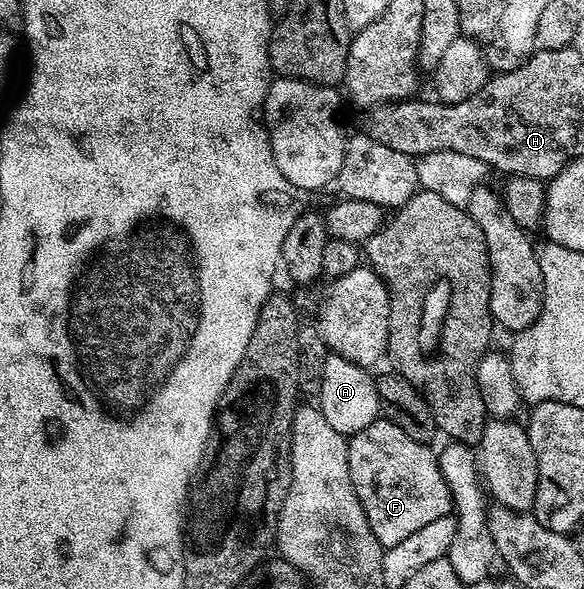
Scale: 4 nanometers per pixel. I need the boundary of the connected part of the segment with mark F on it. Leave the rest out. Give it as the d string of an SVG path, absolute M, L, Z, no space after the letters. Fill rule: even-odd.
M378 418L371 426L348 437L348 442L351 482L363 506L363 514L367 514L367 522L382 548L399 546L399 542L411 538L415 530L423 530L423 526L435 522L435 518L443 518L454 511L451 490L440 472L438 453L432 452L428 443L411 438L411 434L384 418Z

